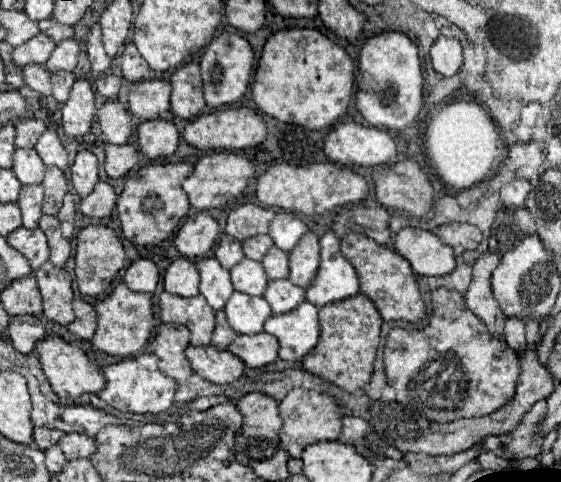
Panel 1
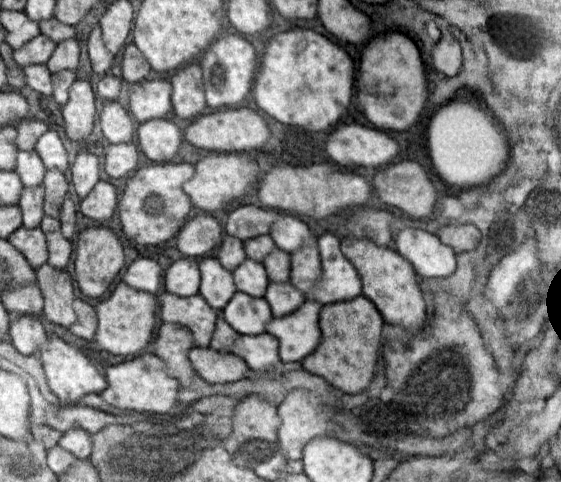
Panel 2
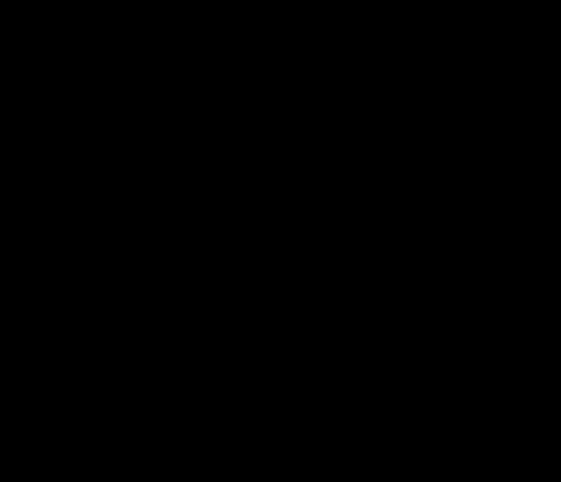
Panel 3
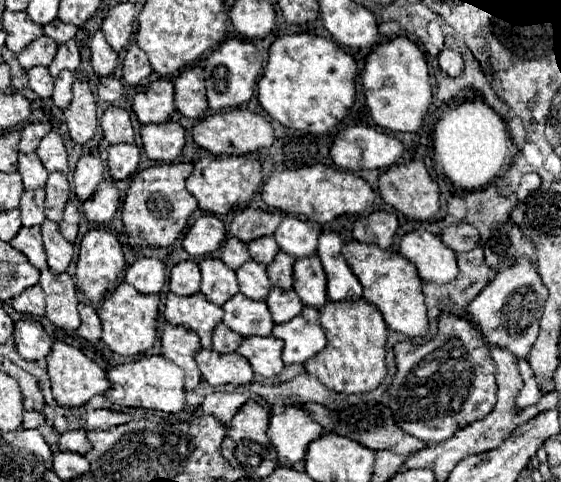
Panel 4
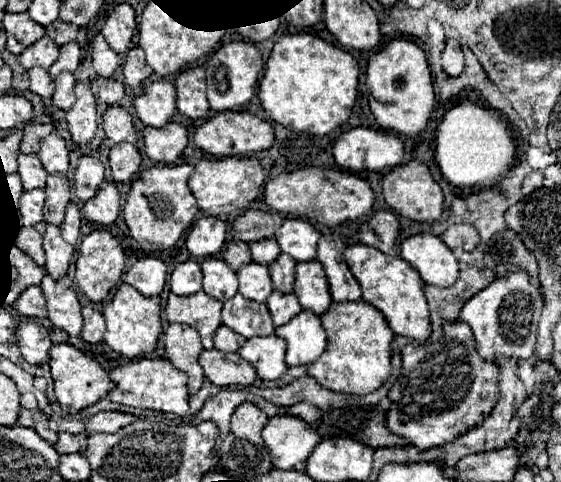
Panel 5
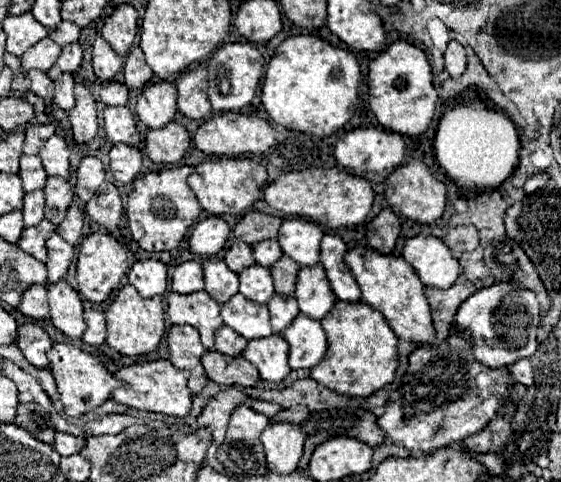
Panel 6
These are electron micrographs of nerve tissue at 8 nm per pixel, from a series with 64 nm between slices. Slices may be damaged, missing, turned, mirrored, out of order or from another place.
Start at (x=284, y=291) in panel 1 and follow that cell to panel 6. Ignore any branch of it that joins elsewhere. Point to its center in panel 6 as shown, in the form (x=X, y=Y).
(x=283, y=310)

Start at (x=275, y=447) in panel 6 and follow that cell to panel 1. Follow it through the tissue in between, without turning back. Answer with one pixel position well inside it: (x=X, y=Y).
(x=308, y=417)

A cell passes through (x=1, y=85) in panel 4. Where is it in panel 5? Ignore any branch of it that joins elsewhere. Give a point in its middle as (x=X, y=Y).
(x=0, y=82)

